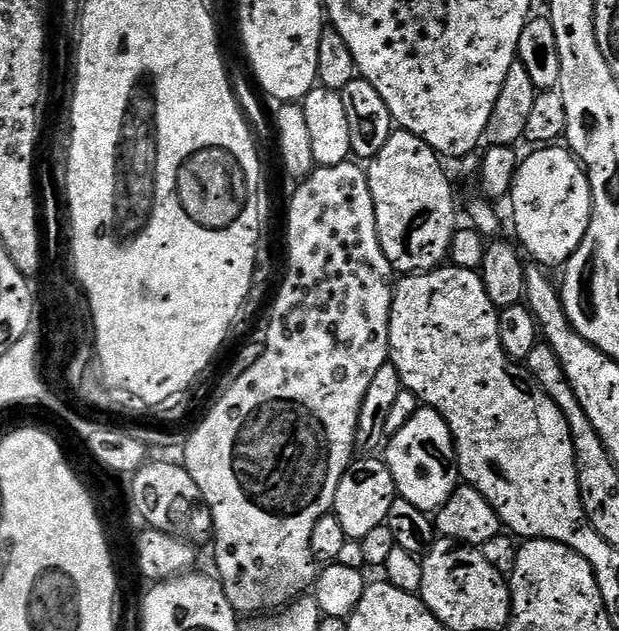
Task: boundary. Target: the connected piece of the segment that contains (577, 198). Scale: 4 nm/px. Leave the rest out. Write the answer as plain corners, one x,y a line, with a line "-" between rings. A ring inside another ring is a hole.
555,144
532,152
516,167
508,202
512,204
517,241
535,263
553,270
567,264
585,237
592,217
592,191
588,173
571,149

